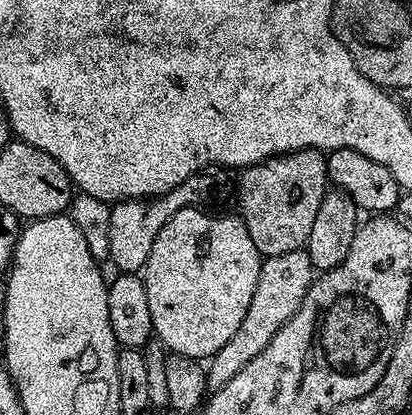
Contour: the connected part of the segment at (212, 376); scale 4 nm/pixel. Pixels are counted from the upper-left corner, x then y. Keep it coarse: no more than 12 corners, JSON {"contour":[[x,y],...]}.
{"contour":[[306,248],[260,264],[241,327],[206,362],[208,390],[229,383],[305,299]]}

